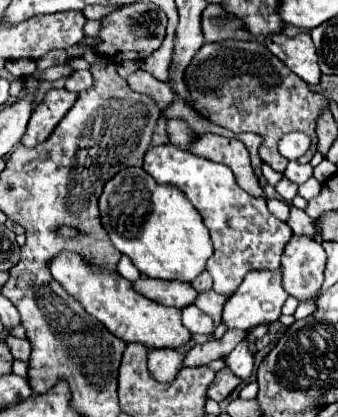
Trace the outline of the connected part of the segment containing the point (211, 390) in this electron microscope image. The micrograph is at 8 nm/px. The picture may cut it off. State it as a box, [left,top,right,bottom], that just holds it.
[208,367,240,401]

